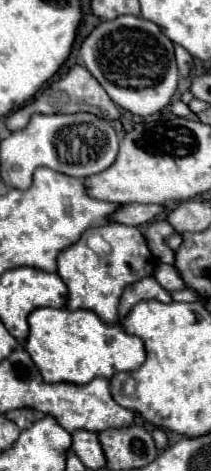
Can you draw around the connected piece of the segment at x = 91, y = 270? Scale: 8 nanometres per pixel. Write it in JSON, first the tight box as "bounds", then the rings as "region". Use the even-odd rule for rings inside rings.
{"bounds":[58,223,156,325],"region":[[[108,223],[102,227],[102,237],[112,245],[112,255],[100,259],[92,249],[86,247],[86,237],[94,229],[88,229],[74,245],[60,251],[58,255],[58,275],[68,287],[68,309],[88,309],[94,311],[106,325],[118,325],[118,301],[126,285],[152,275],[156,259],[152,257],[144,235],[136,227],[122,223]]]}

